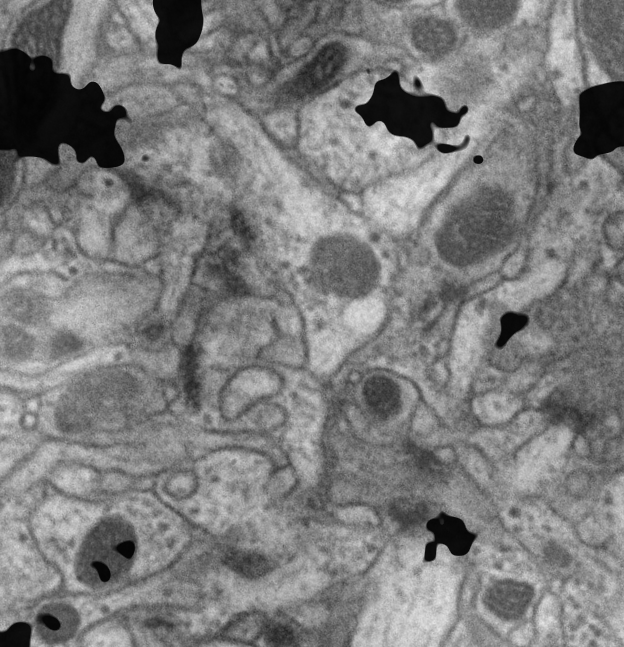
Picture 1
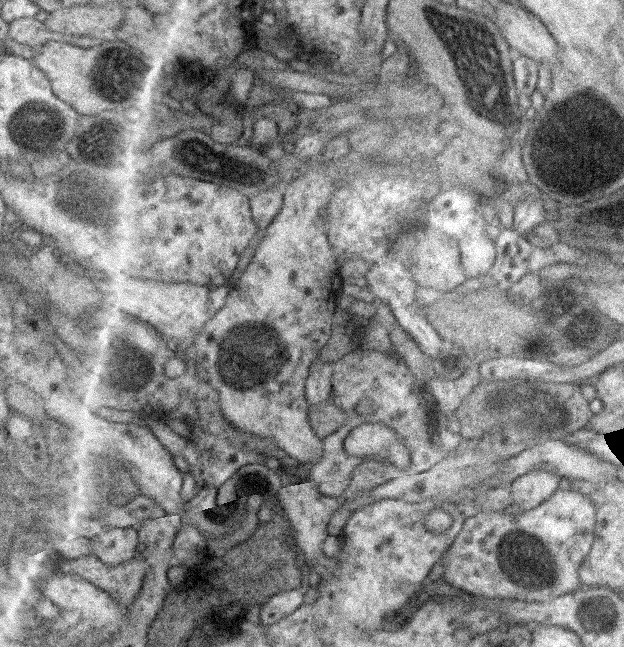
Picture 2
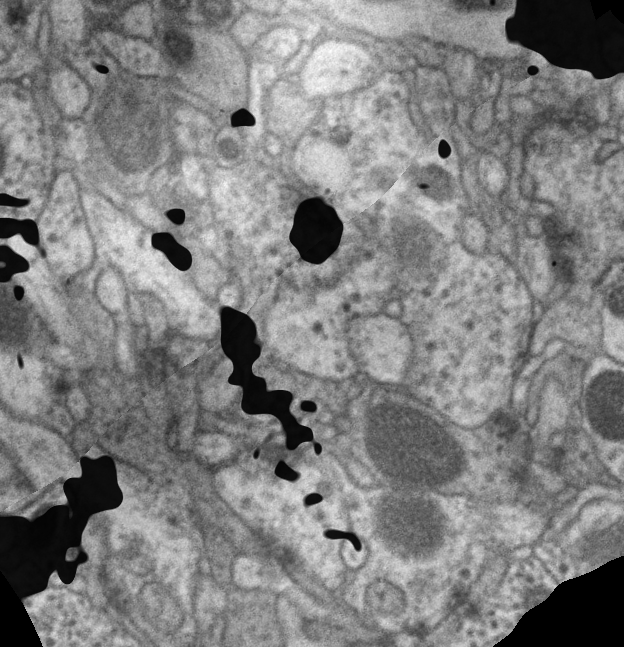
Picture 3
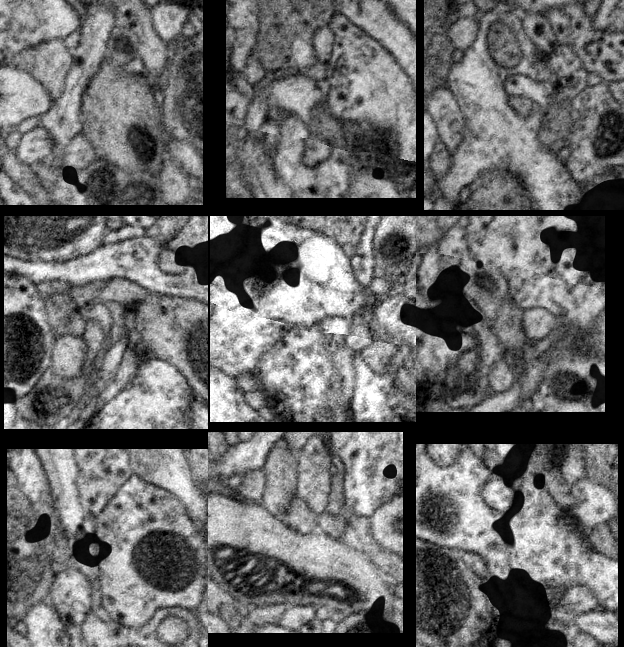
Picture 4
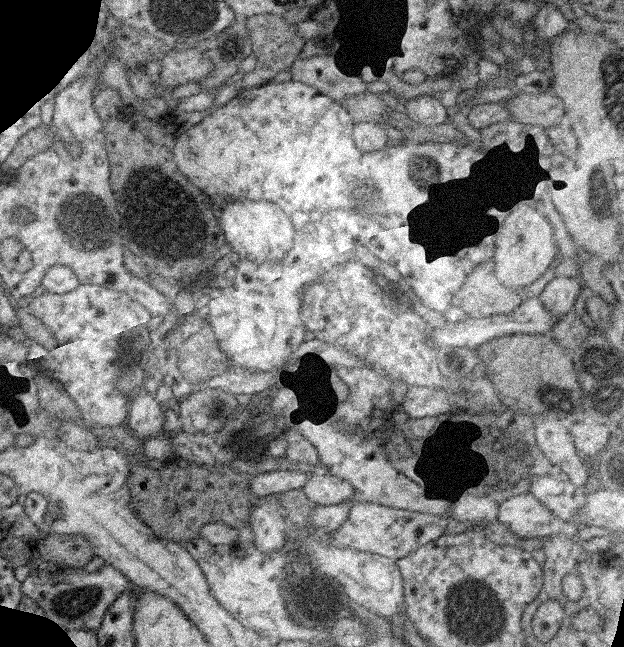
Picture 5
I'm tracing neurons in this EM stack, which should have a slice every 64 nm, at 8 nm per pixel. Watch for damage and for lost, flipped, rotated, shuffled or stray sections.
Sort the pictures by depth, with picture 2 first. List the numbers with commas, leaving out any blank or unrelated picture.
2, 1, 4, 5, 3

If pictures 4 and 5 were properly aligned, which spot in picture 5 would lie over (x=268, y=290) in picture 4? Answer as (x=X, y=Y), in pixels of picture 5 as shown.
(x=279, y=293)

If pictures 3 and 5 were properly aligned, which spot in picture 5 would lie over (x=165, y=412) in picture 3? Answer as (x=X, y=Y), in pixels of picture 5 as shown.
(x=185, y=467)

